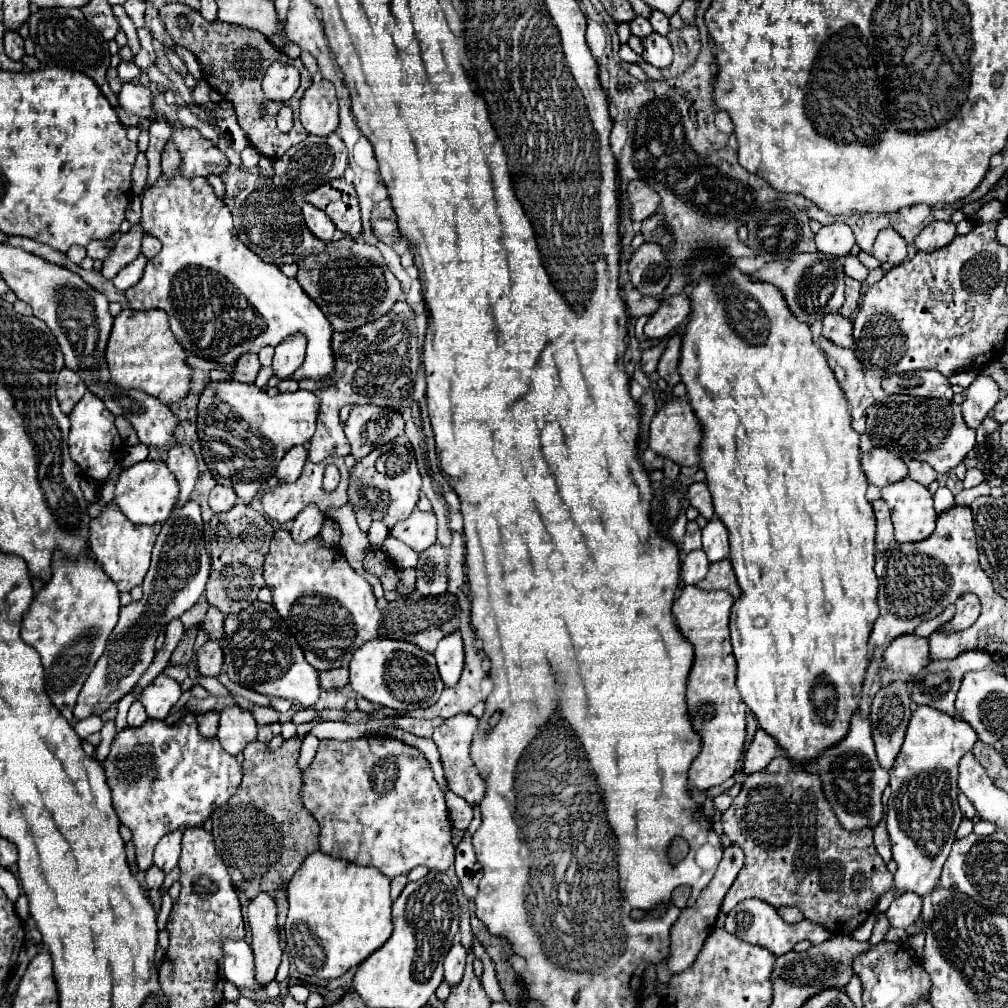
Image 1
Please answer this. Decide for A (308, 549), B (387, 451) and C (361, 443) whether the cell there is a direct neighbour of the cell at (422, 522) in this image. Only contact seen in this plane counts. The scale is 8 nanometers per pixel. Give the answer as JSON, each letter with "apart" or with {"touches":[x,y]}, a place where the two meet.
{"A":"apart","B":{"touches":[403,519]},"C":"apart"}

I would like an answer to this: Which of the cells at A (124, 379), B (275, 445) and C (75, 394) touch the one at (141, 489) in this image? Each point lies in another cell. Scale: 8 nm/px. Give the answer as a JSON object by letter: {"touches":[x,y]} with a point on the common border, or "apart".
{"A":"apart","B":"apart","C":"apart"}

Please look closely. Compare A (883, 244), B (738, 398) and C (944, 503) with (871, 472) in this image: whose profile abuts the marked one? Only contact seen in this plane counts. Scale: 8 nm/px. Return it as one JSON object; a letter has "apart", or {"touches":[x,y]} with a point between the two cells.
{"A":"apart","B":{"touches":[863,469]},"C":"apart"}

